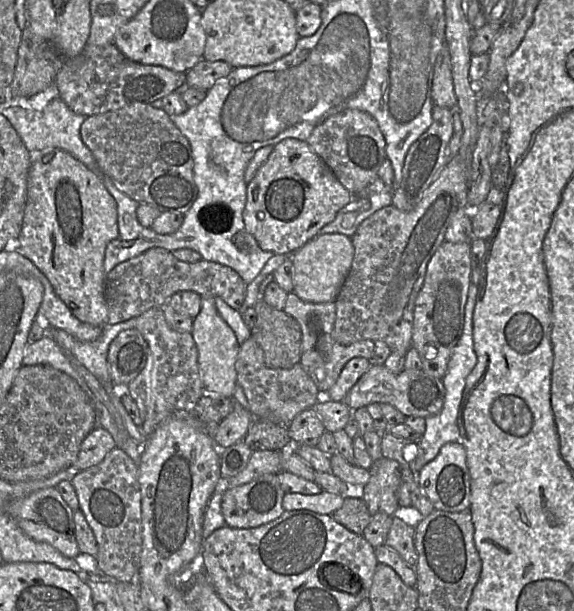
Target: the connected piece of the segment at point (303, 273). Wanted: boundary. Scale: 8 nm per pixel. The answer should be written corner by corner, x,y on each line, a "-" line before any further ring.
340,233
317,235
290,258
294,266
293,292
305,302
334,302
350,272
354,245
350,237

